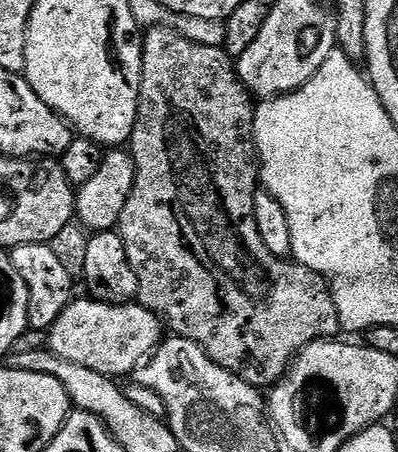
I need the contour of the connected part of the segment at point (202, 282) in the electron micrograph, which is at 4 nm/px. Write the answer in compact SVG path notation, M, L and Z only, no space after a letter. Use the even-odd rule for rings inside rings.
M165 25L150 26L144 33L147 34L142 34L141 37L141 44L143 46L143 78L141 79L141 87L139 88L137 119L135 120L135 126L131 132L131 139L129 142L129 152L131 158L135 161L135 182L133 183L133 191L125 203L125 211L121 211L121 219L117 226L118 235L125 243L125 255L129 255L129 263L137 275L137 283L139 284L138 304L143 305L146 309L151 309L160 319L166 322L172 334L188 337L189 340L195 341L201 345L203 350L213 359L213 363L225 367L233 375L237 375L242 381L248 381L249 384L253 386L270 387L283 378L284 373L290 370L291 363L295 360L297 354L309 343L334 338L336 334L338 334L335 332L340 332L341 326L339 324L335 300L331 294L331 286L327 278L321 276L317 271L300 265L299 262L294 259L273 255L273 251L269 251L269 247L265 247L265 243L261 240L261 235L257 231L257 219L253 219L253 199L255 198L257 190L260 188L261 178L259 175L259 154L255 152L255 105L253 104L252 94L241 82L239 82L236 62L227 53L226 49L222 47L205 47L201 43L193 43L189 39L185 39L181 36L176 29L172 29Z

